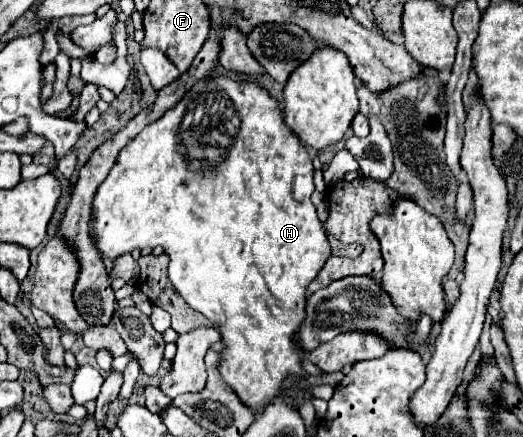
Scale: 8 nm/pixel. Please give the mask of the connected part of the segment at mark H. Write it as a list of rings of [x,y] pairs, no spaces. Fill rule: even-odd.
[[[212,76],[208,80],[198,82],[196,86],[192,86],[192,90],[184,96],[184,100],[180,100],[180,104],[172,110],[168,110],[158,122],[148,124],[118,156],[114,168],[110,170],[108,178],[100,184],[100,188],[94,194],[94,202],[92,202],[92,210],[90,210],[90,226],[92,232],[96,232],[96,236],[92,236],[96,250],[100,252],[102,258],[110,258],[116,260],[124,254],[130,254],[132,250],[142,250],[142,248],[154,248],[154,246],[162,246],[164,252],[170,256],[168,266],[168,278],[174,288],[180,292],[180,296],[198,312],[202,312],[212,324],[214,328],[220,332],[222,336],[222,344],[224,350],[220,354],[220,362],[218,362],[218,372],[222,376],[222,380],[236,392],[236,396],[240,396],[240,400],[252,408],[256,414],[262,414],[264,408],[274,400],[286,400],[290,404],[304,404],[304,402],[312,402],[314,396],[310,394],[312,386],[302,386],[302,382],[308,378],[308,372],[304,370],[304,362],[302,362],[302,354],[304,350],[300,348],[300,344],[294,340],[296,332],[300,328],[300,322],[304,322],[306,316],[306,288],[308,284],[318,276],[318,272],[324,268],[326,260],[332,256],[330,250],[330,242],[322,230],[322,224],[316,216],[316,208],[310,200],[312,192],[314,192],[314,184],[312,184],[312,160],[308,156],[306,146],[294,136],[294,132],[284,124],[282,114],[278,110],[278,102],[274,98],[268,96],[266,90],[262,90],[258,84],[254,82],[234,82],[230,78],[224,76]],[[196,108],[196,116],[192,116],[190,112]],[[290,376],[300,376],[300,380],[292,382],[294,388],[280,388],[284,384],[286,378]]]

